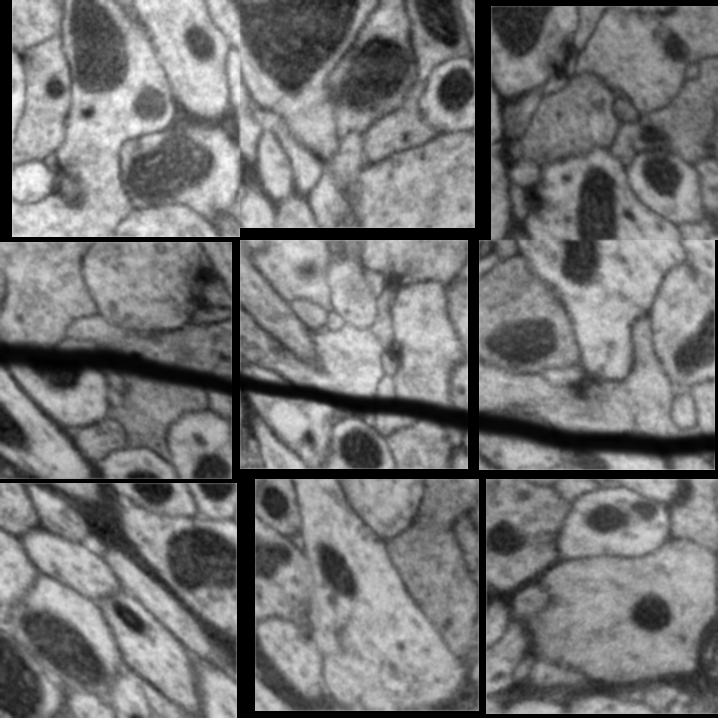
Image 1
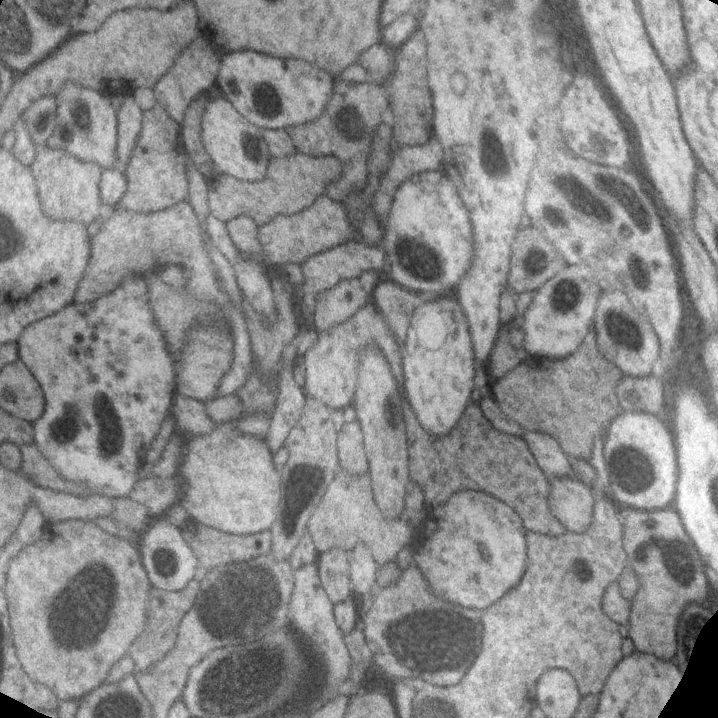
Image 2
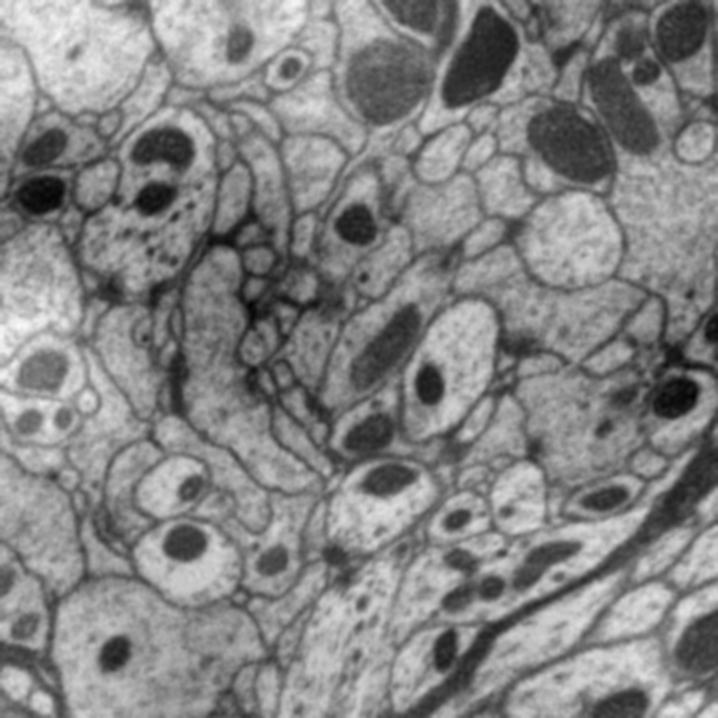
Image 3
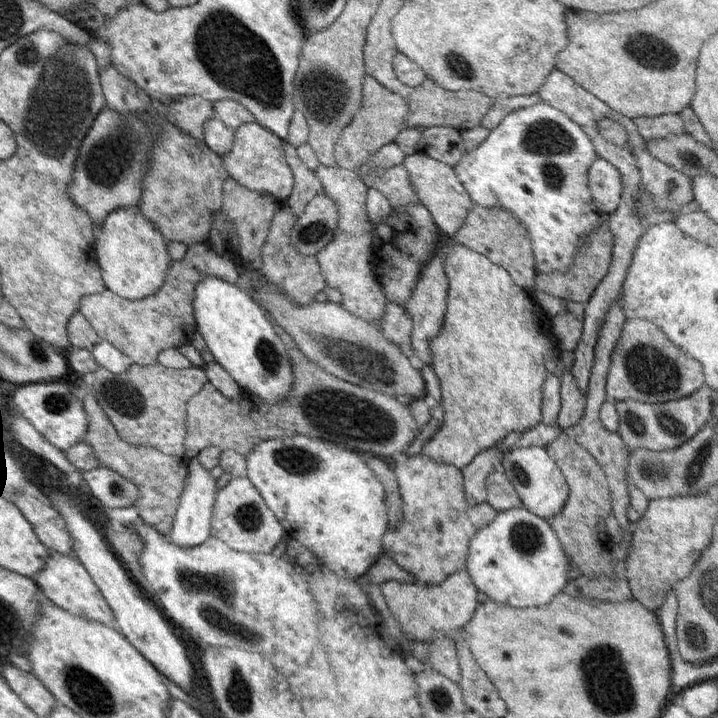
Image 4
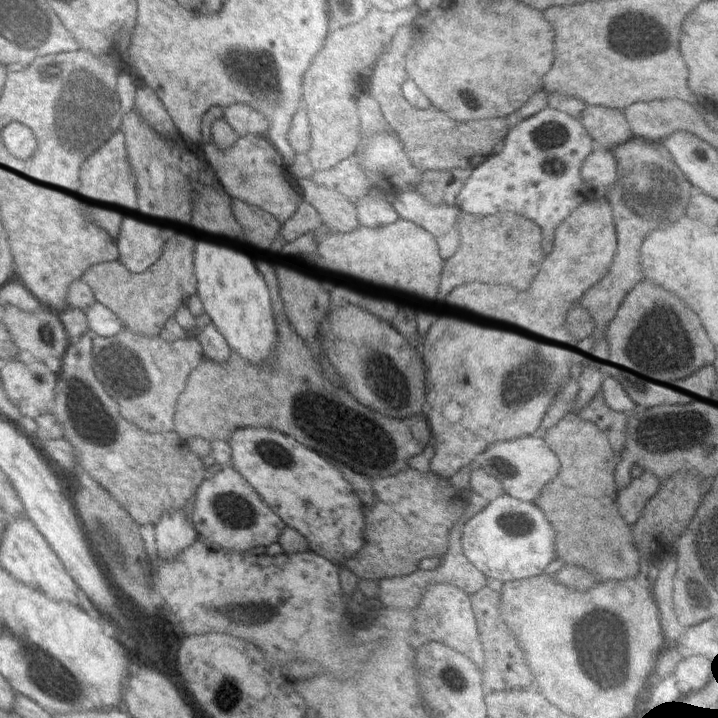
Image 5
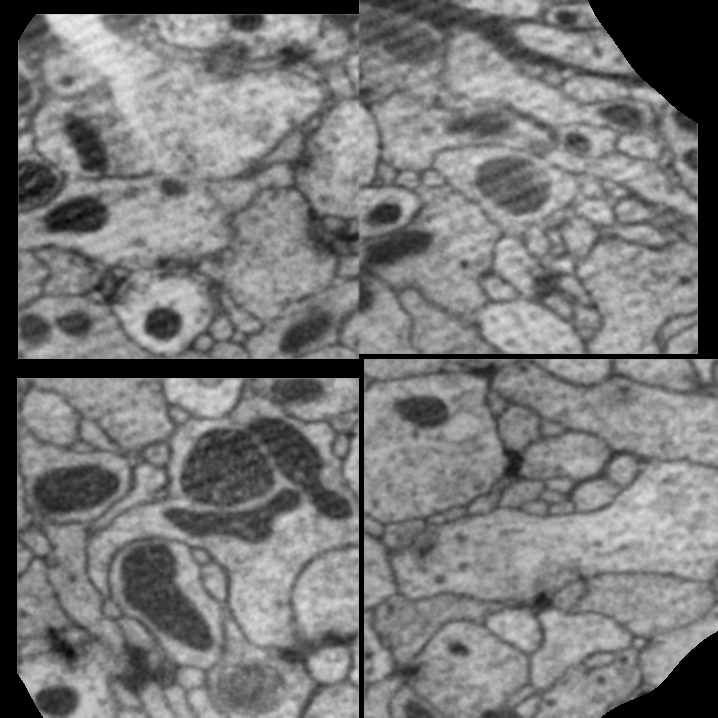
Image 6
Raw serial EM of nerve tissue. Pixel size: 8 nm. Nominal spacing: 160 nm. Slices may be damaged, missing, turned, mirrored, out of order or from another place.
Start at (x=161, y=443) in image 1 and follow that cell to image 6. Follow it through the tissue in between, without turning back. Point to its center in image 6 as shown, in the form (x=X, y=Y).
(x=516, y=190)

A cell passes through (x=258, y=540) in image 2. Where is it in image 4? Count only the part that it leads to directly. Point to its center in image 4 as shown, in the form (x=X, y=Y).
(x=383, y=115)

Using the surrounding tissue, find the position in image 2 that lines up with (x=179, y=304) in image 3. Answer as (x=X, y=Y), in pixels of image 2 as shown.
(x=180, y=331)

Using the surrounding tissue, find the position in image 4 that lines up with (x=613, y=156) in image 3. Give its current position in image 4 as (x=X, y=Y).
(x=87, y=156)

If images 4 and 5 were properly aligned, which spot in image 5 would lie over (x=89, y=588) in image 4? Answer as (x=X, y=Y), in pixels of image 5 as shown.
(x=71, y=584)

